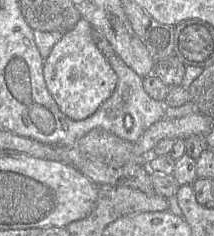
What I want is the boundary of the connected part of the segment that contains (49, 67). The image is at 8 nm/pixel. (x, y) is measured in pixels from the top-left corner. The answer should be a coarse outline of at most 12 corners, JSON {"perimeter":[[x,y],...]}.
{"perimeter":[[81,18],[44,60],[59,109],[75,121],[112,95],[117,74]]}

